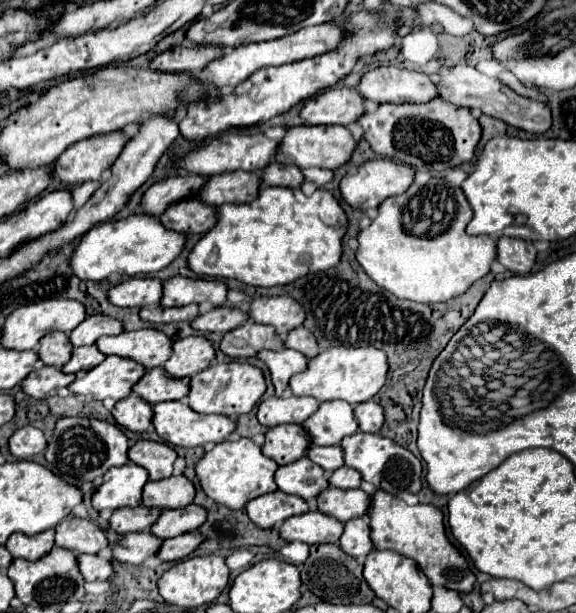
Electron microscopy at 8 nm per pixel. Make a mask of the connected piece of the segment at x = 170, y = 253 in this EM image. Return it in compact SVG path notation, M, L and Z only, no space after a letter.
M132 214L124 220L104 222L90 228L80 238L68 264L74 276L92 282L102 282L110 274L120 274L126 278L132 278L136 274L154 274L166 268L182 252L184 242L186 236L178 232L166 232L166 228L162 228L162 224L158 224L158 220L154 220L152 216Z

